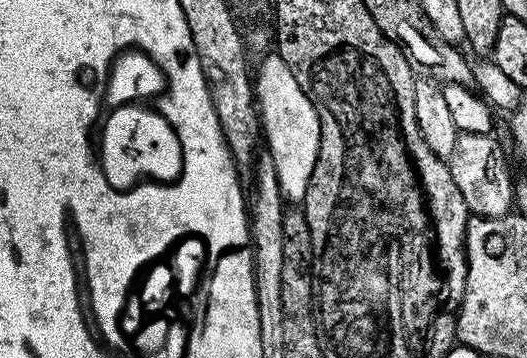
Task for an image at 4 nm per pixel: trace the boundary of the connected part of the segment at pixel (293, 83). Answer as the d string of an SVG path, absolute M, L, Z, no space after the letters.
M265 55L260 61L261 66L255 69L255 103L259 108L263 141L269 144L267 151L273 156L281 196L286 202L301 203L307 195L307 183L311 183L311 171L315 171L315 159L319 155L321 132L317 112L311 99L303 95L303 87L299 87L295 75L291 75L291 67L287 67L281 57Z

